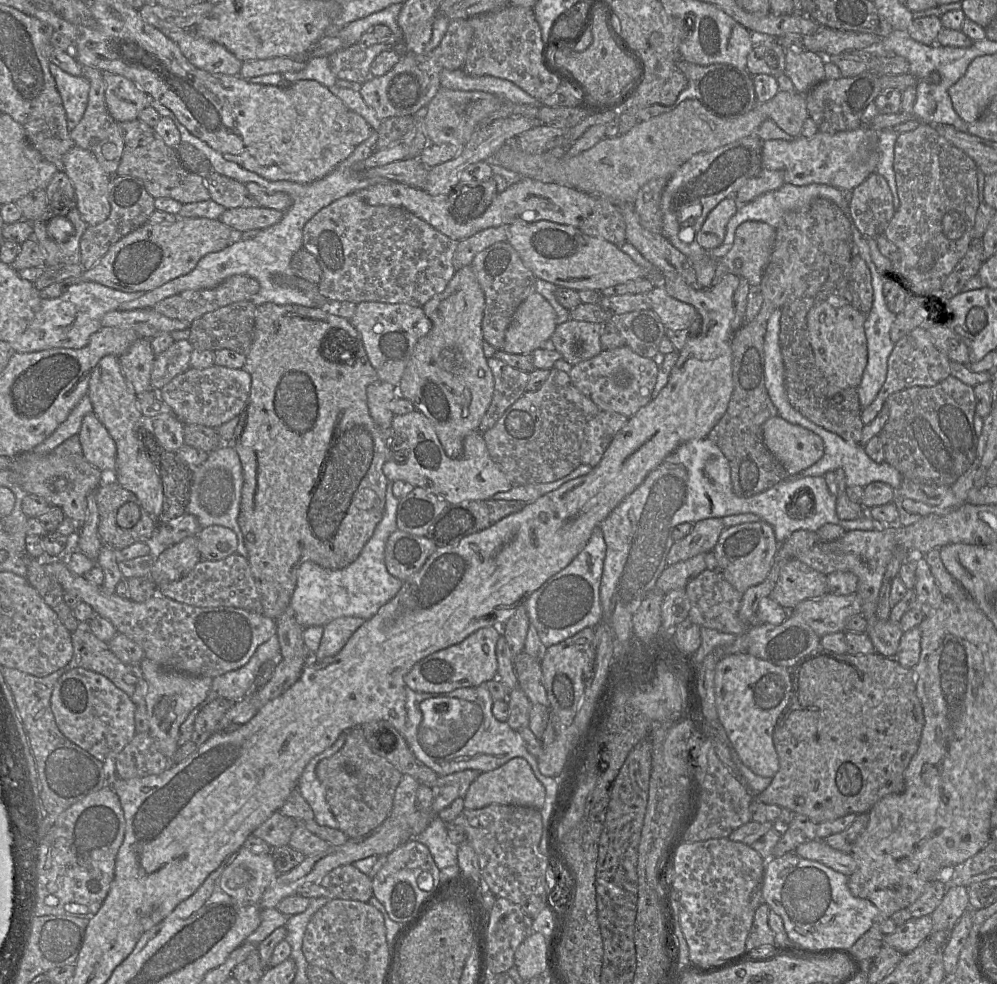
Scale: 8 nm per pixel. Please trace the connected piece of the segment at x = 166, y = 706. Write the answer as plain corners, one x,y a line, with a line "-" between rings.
146,657
140,662
140,668
147,682
146,707
149,733
158,750
171,762
179,748
178,737
181,724
186,720
190,712
207,697
213,679
164,669

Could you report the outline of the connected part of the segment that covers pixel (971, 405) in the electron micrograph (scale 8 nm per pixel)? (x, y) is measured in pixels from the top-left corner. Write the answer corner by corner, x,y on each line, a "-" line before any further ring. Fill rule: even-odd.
949,375
934,386
915,386
895,392
887,398
887,404
889,417
879,434
885,461
897,469
905,480
951,487
970,468
977,455
974,388

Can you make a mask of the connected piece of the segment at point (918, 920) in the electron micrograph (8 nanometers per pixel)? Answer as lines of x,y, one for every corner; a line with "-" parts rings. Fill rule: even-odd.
931,915
912,916
905,923
896,925
893,933
883,935
883,945
888,945
904,955
923,942
932,930

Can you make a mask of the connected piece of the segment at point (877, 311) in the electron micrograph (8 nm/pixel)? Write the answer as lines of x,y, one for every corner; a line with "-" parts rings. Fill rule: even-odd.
849,219
850,227
852,228
852,236
854,245
856,246
857,254
859,254
865,263
867,264
872,277
872,287
874,290
874,301
873,306
869,314
866,316
866,321
864,324
865,334
868,344
868,363
864,370
862,380
858,386
858,394
860,399
860,404
862,410
868,407
876,398
883,384
885,383
887,377
888,369
888,358
893,351
895,343
892,342
890,337
891,326
896,319
896,314
891,312
886,304
886,300
883,293
883,285
886,280
886,277
883,277
879,274
875,264
871,259
870,248
868,245
867,237
860,233
860,231
855,226
852,219

